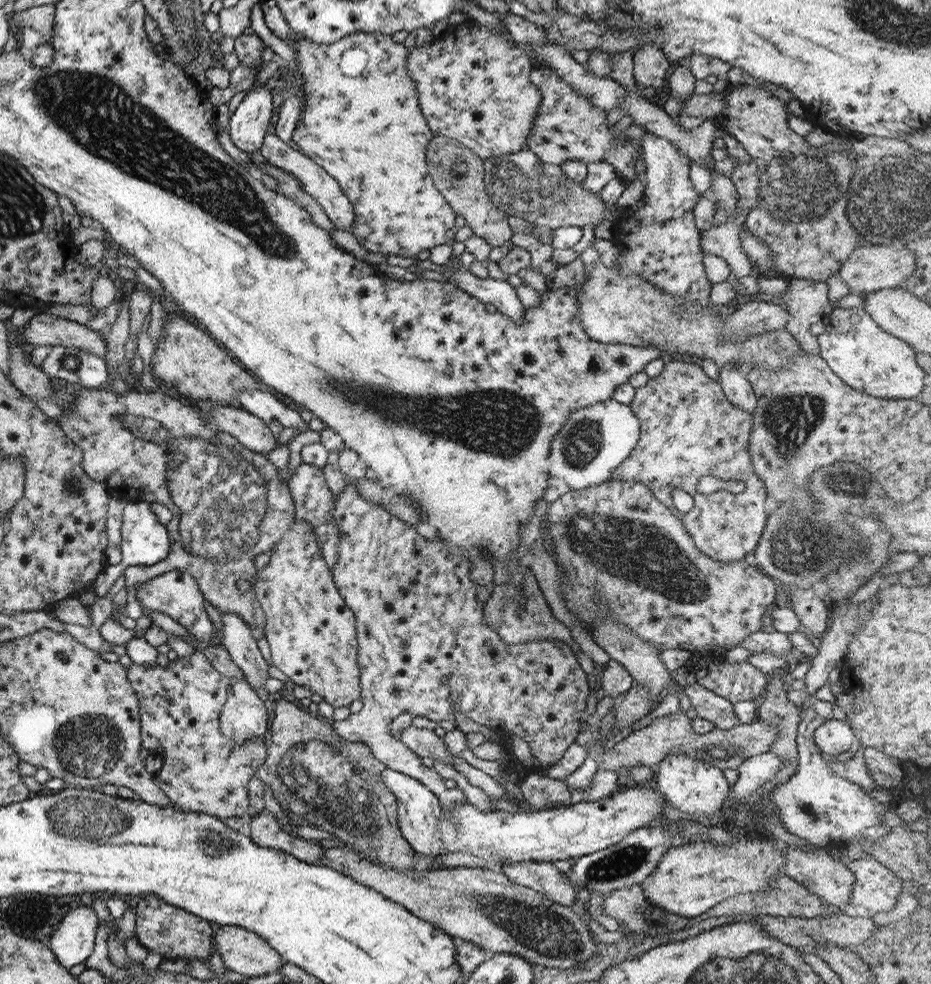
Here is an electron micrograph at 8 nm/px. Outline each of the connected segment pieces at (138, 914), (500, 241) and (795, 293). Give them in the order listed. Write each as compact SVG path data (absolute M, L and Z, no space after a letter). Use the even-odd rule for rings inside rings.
M154 894L139 897L133 907L135 938L140 946L147 951L157 952L162 958L198 958L207 961L208 965L208 959L213 952L212 935L215 931L215 927L208 920L170 905Z
M436 137L430 143L426 151L427 170L445 202L465 219L465 226L469 226L472 234L480 236L489 246L501 247L511 240L512 230L510 229L507 214L499 210L490 201L489 193L482 185L482 159L469 150L453 150L457 142L449 142L449 138Z
M790 278L779 303L782 303L789 313L789 320L784 329L793 335L801 350L817 356L818 342L816 337L810 334L809 326L824 321L832 311L832 306L827 300L825 281Z

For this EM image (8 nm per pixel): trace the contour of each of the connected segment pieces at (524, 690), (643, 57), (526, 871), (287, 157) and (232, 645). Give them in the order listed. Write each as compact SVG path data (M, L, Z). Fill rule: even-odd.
M345 478L345 489L338 495L332 496L334 502L334 510L330 510L333 520L335 521L335 529L338 530L337 545L337 562L332 567L332 581L334 582L337 592L344 600L345 605L353 612L355 616L355 637L357 643L356 662L359 667L358 682L360 686L361 709L355 714L349 714L347 719L340 722L330 721L333 731L341 737L341 739L349 742L362 742L368 746L370 753L375 758L389 758L389 724L401 712L408 712L413 716L425 716L432 722L440 722L442 720L453 720L452 708L449 703L449 696L457 696L455 701L459 710L467 716L472 722L483 725L490 730L502 730L509 732L521 738L529 747L533 759L552 766L561 758L567 746L579 738L577 732L578 716L585 708L585 698L589 694L589 685L587 684L586 674L583 673L579 664L576 662L574 654L566 649L564 643L557 640L534 640L526 643L518 643L514 646L505 645L497 636L497 628L489 628L483 619L484 605L480 604L476 598L476 583L469 579L469 566L471 560L464 554L458 552L450 552L450 548L444 542L431 542L412 530L411 525L407 525L402 520L391 516L385 509L377 506L376 503L367 502L356 491L352 485L351 478Z
M643 45L633 53L632 77L638 88L657 88L663 84L670 66L671 63L657 45Z
M519 861L515 864L501 864L498 866L496 870L500 871L505 877L511 879L516 884L519 884L524 887L532 888L537 892L543 894L543 896L547 895L551 900L558 902L560 905L568 906L572 908L572 911L579 915L581 920L586 924L587 922L583 919L583 910L581 907L578 907L574 903L574 898L576 896L577 890L575 890L571 885L569 885L569 881L567 881L567 877L565 877L565 873L559 871L556 867L554 867L551 863L548 862L535 862L535 861Z
M265 134L259 152L266 162L272 164L273 167L293 176L297 179L297 183L301 185L301 189L305 191L313 200L321 207L325 216L335 226L335 229L346 230L352 232L352 222L354 219L353 209L349 199L342 193L339 186L327 174L317 166L311 159L307 158L300 152L292 150L286 143L281 142L273 134Z
M217 611L222 623L222 644L231 657L233 664L241 670L244 679L250 684L255 694L262 700L267 700L269 693L265 692L263 684L267 680L267 664L263 660L253 632L237 617L227 611Z

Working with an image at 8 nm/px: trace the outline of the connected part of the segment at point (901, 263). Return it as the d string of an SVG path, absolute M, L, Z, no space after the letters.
M885 243L881 245L860 245L839 267L837 276L845 282L853 294L865 294L901 286L902 282L914 271L915 258L913 252L903 248L901 244Z

